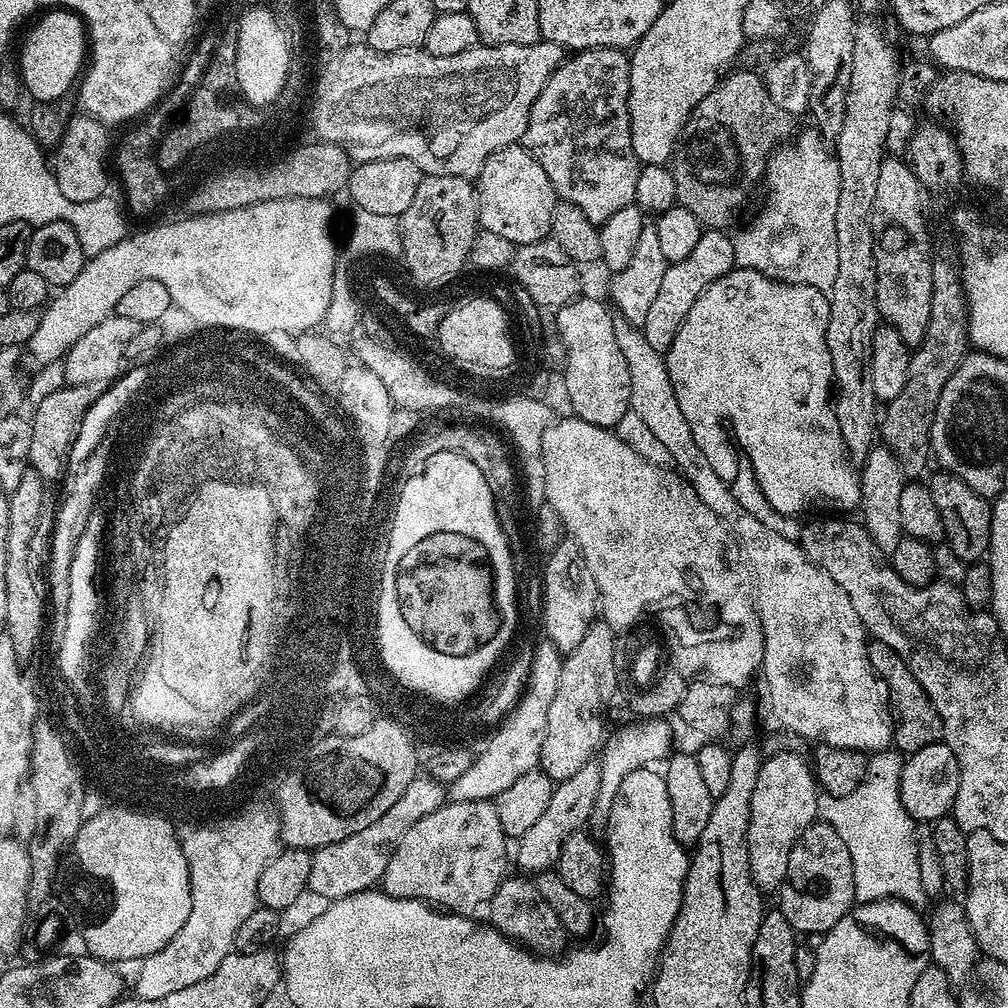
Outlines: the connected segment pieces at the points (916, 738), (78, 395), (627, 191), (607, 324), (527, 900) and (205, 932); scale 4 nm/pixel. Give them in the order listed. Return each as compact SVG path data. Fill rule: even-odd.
M874 639L868 641L868 657L873 672L876 673L881 685L888 690L888 706L892 710L892 738L895 747L901 753L911 754L924 746L930 746L931 743L940 742L944 735L942 718L938 718L938 710L934 710L926 690L918 686L906 662L902 662L902 658L898 658L898 654L894 654L894 650L886 646L886 642Z
M68 384L64 388L56 388L48 392L36 404L36 409L30 415L30 454L28 462L31 471L40 475L41 480L51 482L66 472L68 456L74 443L83 416L90 410L94 401L94 392L87 384Z
M585 48L569 55L556 67L546 86L542 86L524 131L522 147L535 158L538 166L542 166L542 170L546 170L546 178L550 178L557 197L578 206L597 226L604 224L610 214L622 210L622 206L636 202L638 174L642 165L630 142L629 94L628 56L618 48Z
M587 294L563 304L555 309L554 330L566 346L566 366L562 373L570 390L574 415L594 426L615 429L629 410L630 373L614 339L613 313L605 301L604 304L591 300Z
M509 875L498 886L498 890L494 890L492 899L486 905L487 919L503 936L512 937L523 947L541 956L561 955L569 947L570 935L558 920L558 915L554 914L553 907L543 901L536 883L523 875L515 875Z
M272 808L267 811L257 810L248 815L240 816L240 820L229 823L220 823L217 827L207 830L192 832L187 837L187 853L190 864L196 864L196 852L232 852L232 864L228 864L228 876L196 876L192 872L193 881L190 882L190 908L192 913L186 920L186 926L174 936L162 950L150 954L139 961L140 973L136 976L135 995L141 1000L150 998L164 998L166 994L174 994L174 990L186 990L186 986L194 986L194 982L202 982L202 978L210 978L218 966L222 966L222 958L226 958L234 951L236 935L246 922L247 916L258 906L258 878L262 870L282 851L280 839L280 818Z

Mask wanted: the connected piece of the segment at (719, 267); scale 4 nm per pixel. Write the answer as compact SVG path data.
M705 230L687 258L668 265L662 278L662 286L654 297L654 302L646 314L646 322L642 326L646 342L658 352L667 352L674 342L674 334L678 334L678 326L682 326L686 314L690 314L690 306L698 302L698 298L715 280L722 278L735 267L732 236L724 230Z

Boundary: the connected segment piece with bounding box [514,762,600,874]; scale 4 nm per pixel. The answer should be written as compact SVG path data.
M591 762L553 787L546 810L538 817L538 822L534 822L534 826L530 826L530 830L526 830L526 834L519 837L517 844L520 845L517 848L515 845L514 864L515 867L517 864L521 868L517 868L521 873L539 874L555 869L558 854L562 854L562 842L566 842L572 832L581 831L585 827L584 823L594 816L599 794L599 778L599 767Z

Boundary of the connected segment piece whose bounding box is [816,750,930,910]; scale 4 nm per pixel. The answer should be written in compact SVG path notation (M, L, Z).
M896 750L874 752L868 756L868 765L864 781L858 790L850 790L845 796L825 796L818 798L817 817L823 823L834 826L846 842L846 850L850 850L850 862L854 862L854 894L859 903L874 902L875 900L905 900L913 908L923 909L923 904L930 899L924 886L924 879L918 870L918 831L914 819L902 804L899 792L899 779L905 757Z

